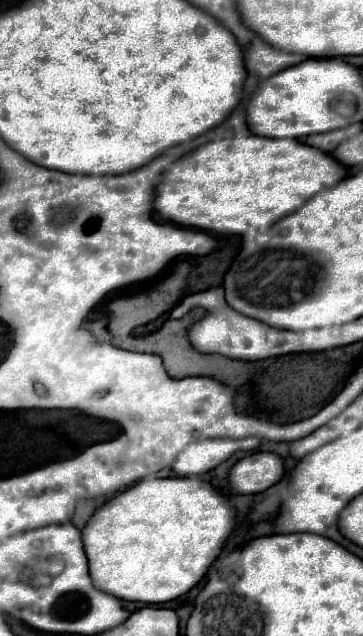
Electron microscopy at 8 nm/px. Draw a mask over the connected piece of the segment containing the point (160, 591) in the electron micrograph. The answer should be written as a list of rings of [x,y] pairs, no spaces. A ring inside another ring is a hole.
[[[197,477],[143,479],[131,489],[109,499],[85,525],[83,547],[89,559],[89,575],[93,585],[109,595],[141,603],[167,603],[185,595],[205,577],[209,565],[219,557],[233,527],[235,509],[209,483]]]

